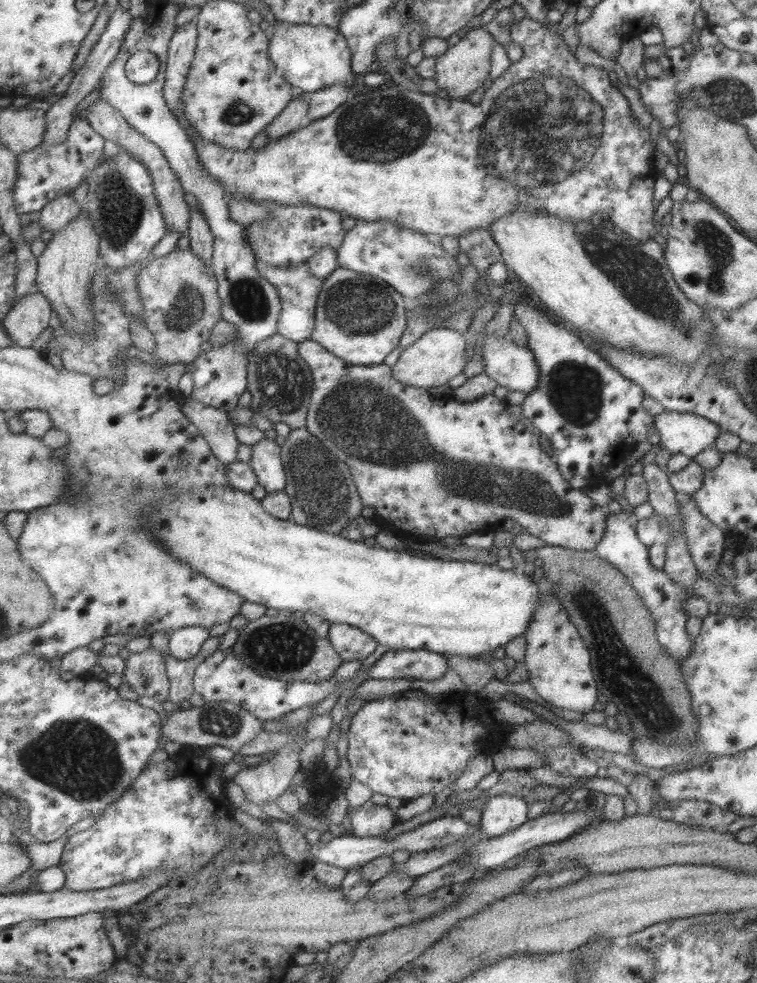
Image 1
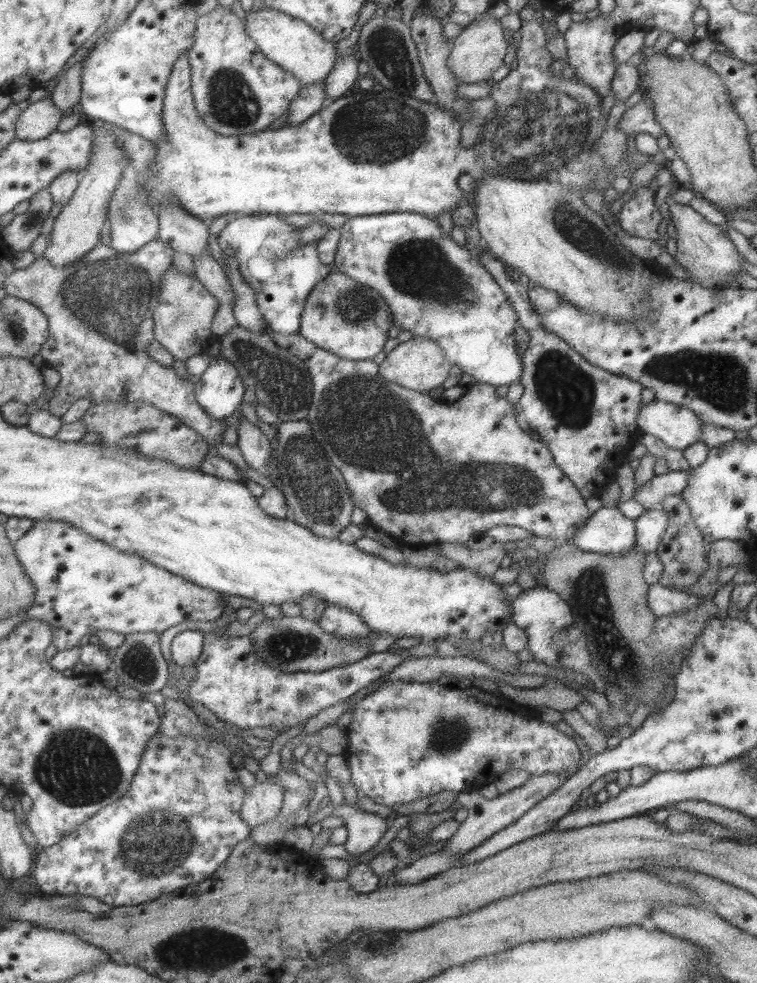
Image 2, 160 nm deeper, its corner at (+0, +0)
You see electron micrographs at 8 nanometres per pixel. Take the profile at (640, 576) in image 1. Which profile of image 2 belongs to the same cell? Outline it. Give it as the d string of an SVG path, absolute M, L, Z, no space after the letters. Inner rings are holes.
M617 508L595 510L571 544L584 552L624 555L637 548L635 522L623 517Z

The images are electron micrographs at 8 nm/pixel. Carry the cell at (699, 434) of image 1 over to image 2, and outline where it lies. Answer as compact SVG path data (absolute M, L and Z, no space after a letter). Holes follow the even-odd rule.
M656 400L641 403L636 416L640 431L663 441L666 447L683 450L700 440L701 419L689 408Z

